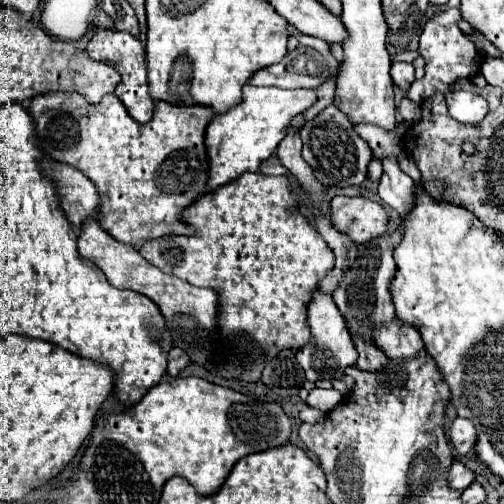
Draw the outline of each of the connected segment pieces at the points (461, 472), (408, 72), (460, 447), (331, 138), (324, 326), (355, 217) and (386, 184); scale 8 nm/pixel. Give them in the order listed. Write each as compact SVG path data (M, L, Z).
M453 461L449 471L449 487L455 491L465 491L475 481L475 473L469 471L461 461Z
M395 61L391 65L391 77L395 81L395 85L407 89L411 85L411 81L415 81L415 75L413 75L413 65L411 63L403 63L403 61Z
M457 417L451 427L449 427L449 439L451 439L451 445L453 449L463 457L469 453L469 449L473 447L473 439L475 439L475 427L471 421L467 419L461 419Z
M325 107L313 121L307 121L301 129L303 139L303 159L311 165L315 177L329 187L361 185L367 179L367 165L371 161L369 145L355 133L353 123L347 115L335 107Z
M321 291L313 293L313 301L309 305L307 323L311 329L311 339L297 351L297 361L303 367L307 379L337 379L343 377L343 371L357 361L357 351L347 331L347 325L333 303L333 299Z
M333 197L331 219L341 233L349 235L355 243L367 243L373 237L387 233L389 217L383 205L367 197Z
M383 159L383 177L379 181L379 197L391 205L401 219L407 219L415 207L415 183L407 177L395 159Z

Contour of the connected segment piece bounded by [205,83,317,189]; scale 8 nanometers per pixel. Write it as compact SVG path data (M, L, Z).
M243 85L243 99L229 111L215 115L207 127L207 151L209 151L209 189L229 183L245 171L259 171L261 161L269 159L281 139L287 135L291 119L309 109L317 101L317 89L279 89L279 87L255 87Z

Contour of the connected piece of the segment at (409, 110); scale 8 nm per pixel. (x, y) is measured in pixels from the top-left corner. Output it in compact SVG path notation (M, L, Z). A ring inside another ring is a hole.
M401 89L401 103L399 103L399 113L401 113L401 117L403 117L404 121L410 123L417 123L421 120L421 107L419 107L419 103L411 101L403 89Z

